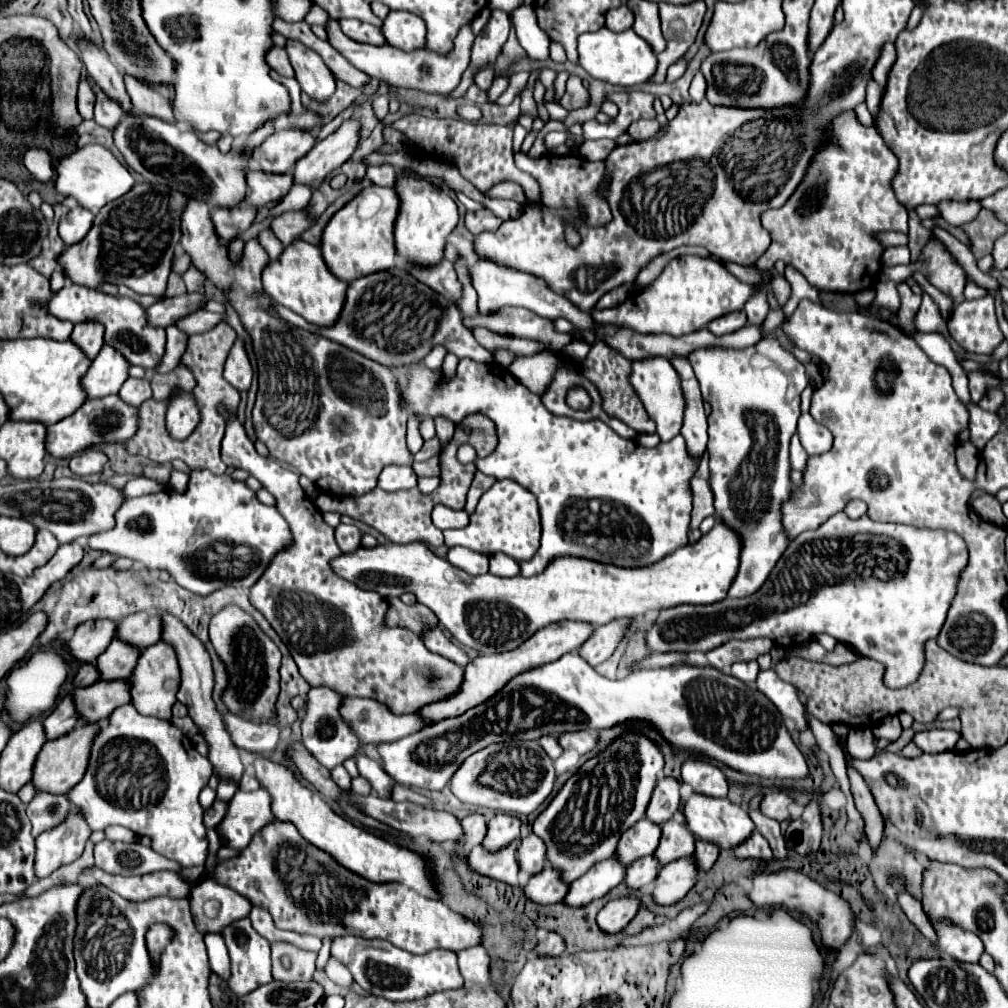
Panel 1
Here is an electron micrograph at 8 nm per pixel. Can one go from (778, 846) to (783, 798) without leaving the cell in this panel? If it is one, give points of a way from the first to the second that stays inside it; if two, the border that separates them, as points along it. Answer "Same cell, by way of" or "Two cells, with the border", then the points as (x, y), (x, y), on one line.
Two cells, with the border (764, 793), (764, 798), (760, 806), (761, 811), (767, 817), (770, 817), (771, 819), (780, 822)

